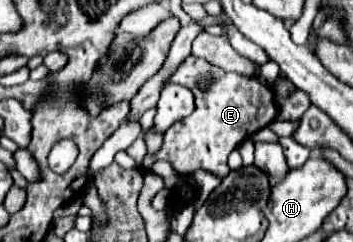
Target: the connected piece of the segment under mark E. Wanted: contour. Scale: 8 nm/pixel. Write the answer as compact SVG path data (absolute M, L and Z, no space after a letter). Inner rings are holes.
M194 55L186 57L182 65L178 65L176 73L172 73L168 83L178 83L192 89L196 97L196 109L186 119L174 123L164 133L164 143L158 153L146 155L142 161L142 171L150 171L154 161L168 161L180 173L192 173L196 169L208 169L218 177L226 177L230 173L228 155L252 133L270 125L278 107L274 103L274 91L260 83L258 77L246 77L240 73L226 73L220 67L210 65L206 59L194 59Z

